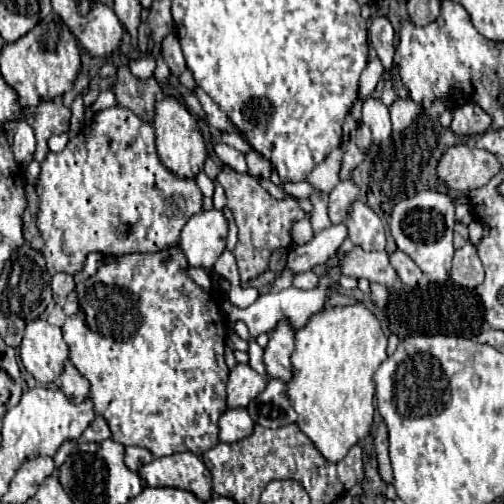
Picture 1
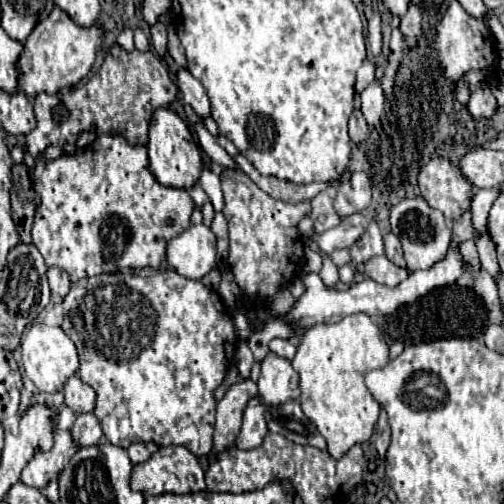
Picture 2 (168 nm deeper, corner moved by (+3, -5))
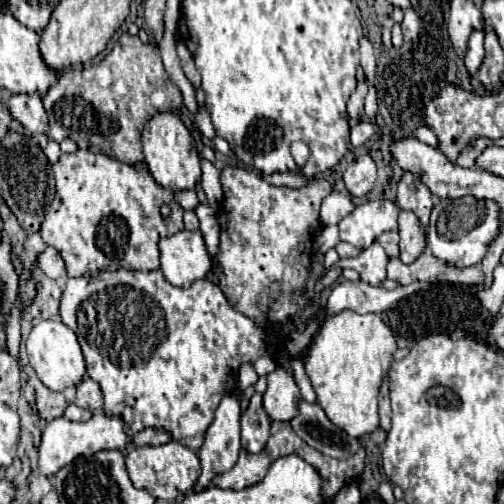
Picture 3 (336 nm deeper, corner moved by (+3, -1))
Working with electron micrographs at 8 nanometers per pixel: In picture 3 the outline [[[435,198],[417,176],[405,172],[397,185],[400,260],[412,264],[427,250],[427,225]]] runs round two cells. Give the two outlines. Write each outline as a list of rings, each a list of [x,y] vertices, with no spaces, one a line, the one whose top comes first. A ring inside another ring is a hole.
[[[405,172],[397,185],[397,205],[417,214],[422,225],[427,227],[435,198],[417,176]]]
[[[399,208],[397,218],[400,260],[412,264],[427,250],[427,227],[422,225],[416,213]]]

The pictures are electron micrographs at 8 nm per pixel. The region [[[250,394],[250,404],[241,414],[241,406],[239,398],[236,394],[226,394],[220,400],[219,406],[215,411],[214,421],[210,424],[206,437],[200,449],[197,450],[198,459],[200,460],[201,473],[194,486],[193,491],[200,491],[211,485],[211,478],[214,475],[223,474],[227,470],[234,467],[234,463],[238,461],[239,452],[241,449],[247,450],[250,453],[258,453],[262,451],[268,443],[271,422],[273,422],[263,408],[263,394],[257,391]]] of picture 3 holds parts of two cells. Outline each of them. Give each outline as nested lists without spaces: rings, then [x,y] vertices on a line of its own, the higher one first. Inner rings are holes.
[[[257,391],[250,394],[250,404],[241,414],[241,449],[250,453],[262,451],[268,443],[271,422],[263,408],[263,394]]]
[[[226,394],[220,400],[219,406],[215,411],[214,421],[210,424],[206,437],[200,449],[197,450],[198,459],[200,460],[201,473],[194,486],[193,491],[200,491],[211,485],[211,478],[214,475],[223,474],[234,467],[238,461],[241,450],[241,406],[236,394]]]

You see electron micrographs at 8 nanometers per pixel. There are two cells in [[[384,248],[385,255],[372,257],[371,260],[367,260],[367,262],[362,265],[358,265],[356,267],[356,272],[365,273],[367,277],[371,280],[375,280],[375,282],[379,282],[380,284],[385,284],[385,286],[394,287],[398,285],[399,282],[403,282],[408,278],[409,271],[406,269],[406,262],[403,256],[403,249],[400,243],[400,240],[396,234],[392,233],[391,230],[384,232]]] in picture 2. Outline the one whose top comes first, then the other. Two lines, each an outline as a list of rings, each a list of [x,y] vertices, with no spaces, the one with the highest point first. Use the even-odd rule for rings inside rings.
[[[391,230],[384,232],[384,248],[385,256],[388,257],[390,262],[394,265],[406,267],[406,262],[403,256],[403,249],[400,240],[396,234],[392,233]]]
[[[385,255],[372,257],[371,260],[358,265],[356,272],[365,273],[369,279],[391,287],[403,282],[409,276],[409,271],[406,267],[402,268],[394,265]]]

